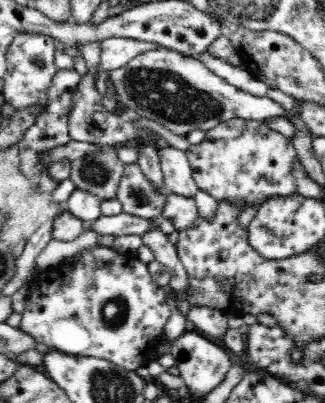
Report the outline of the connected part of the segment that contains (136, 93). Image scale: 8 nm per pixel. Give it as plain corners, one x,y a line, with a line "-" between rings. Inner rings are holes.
159,47
139,52
126,66
109,71
120,100
138,117
157,120
173,134
186,136
191,130
205,132
232,118
265,122
267,118
285,114
277,102
266,96
254,96
228,84
196,56

